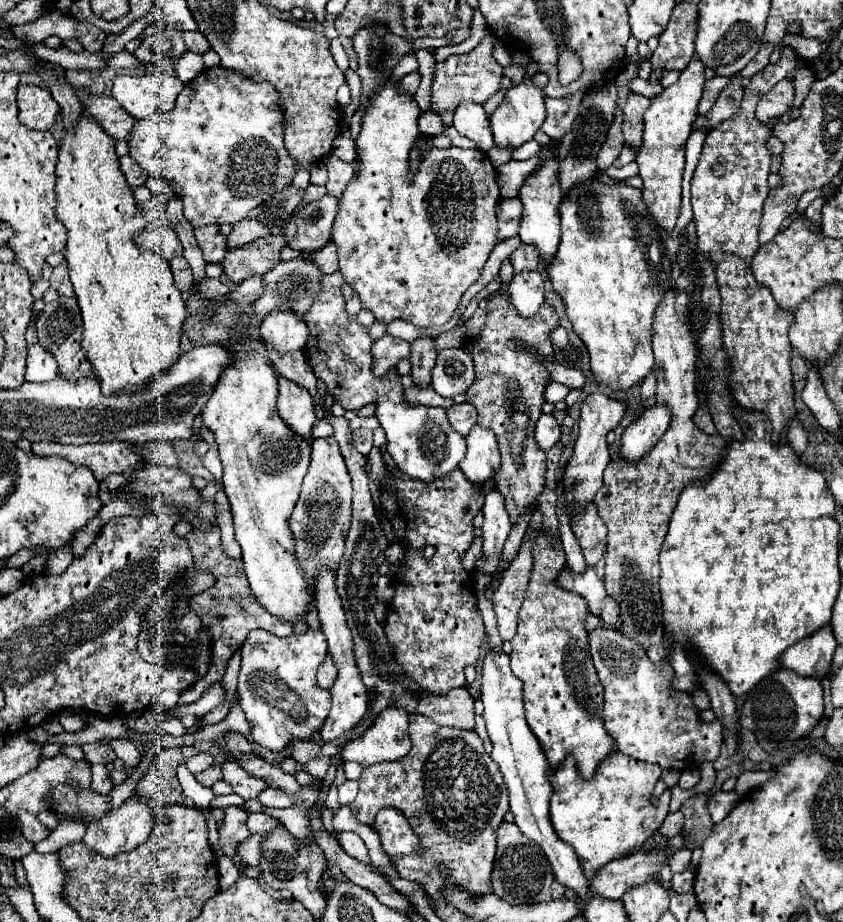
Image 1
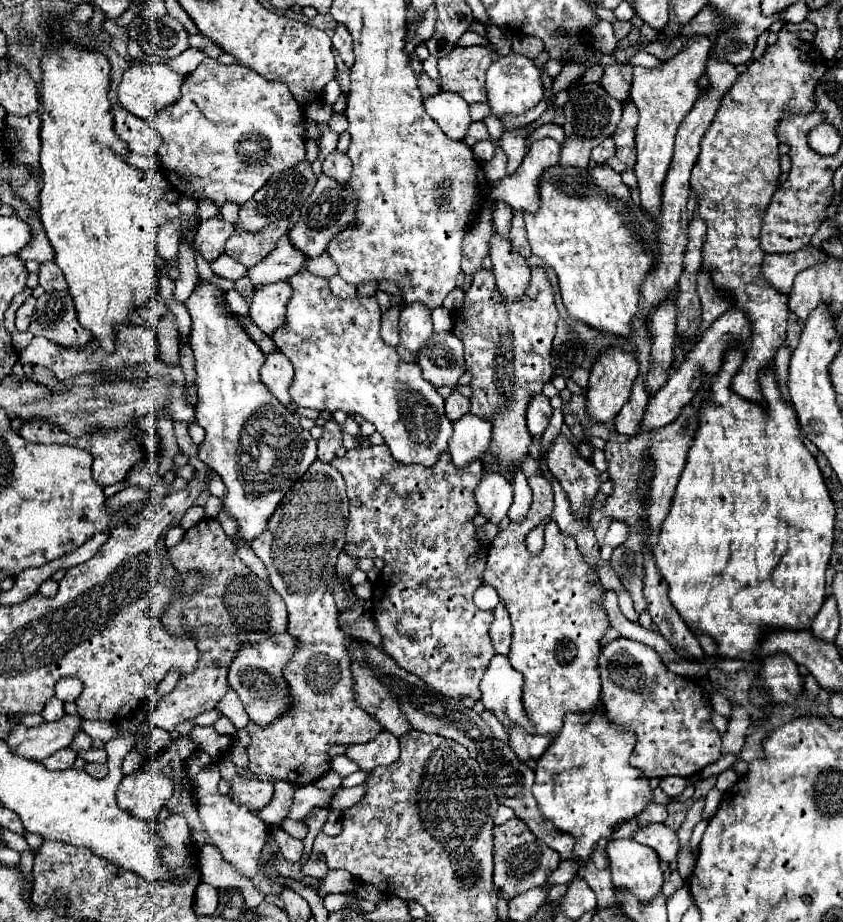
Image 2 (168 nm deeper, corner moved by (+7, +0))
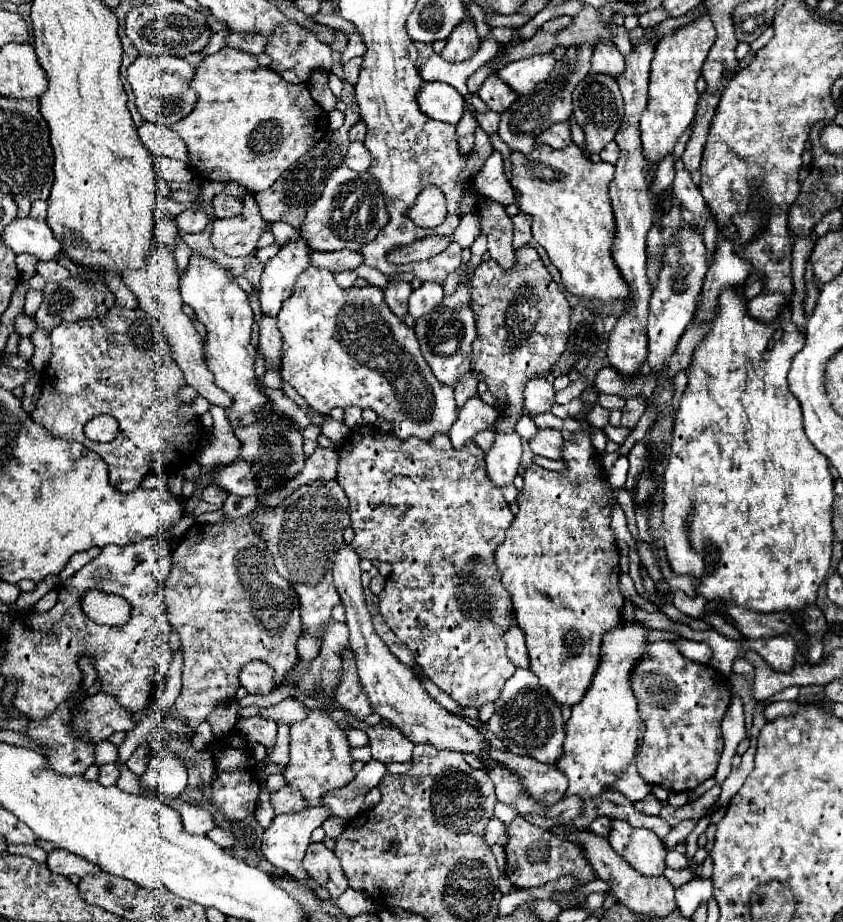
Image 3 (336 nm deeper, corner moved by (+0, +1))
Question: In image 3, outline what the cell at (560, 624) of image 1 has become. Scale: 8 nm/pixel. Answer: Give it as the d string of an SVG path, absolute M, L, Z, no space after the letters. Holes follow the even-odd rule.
M575 433L573 435L573 441L565 441L565 449L563 449L563 459L569 463L569 469L563 471L563 473L557 473L557 471L547 471L543 467L539 467L537 463L531 463L531 467L527 467L523 479L525 479L525 487L523 487L523 501L519 503L519 513L517 517L513 519L511 527L507 529L507 537L505 541L497 547L495 551L495 565L499 569L499 575L501 575L501 583L503 587L507 589L507 593L511 595L511 601L513 601L513 611L515 611L515 619L517 619L517 625L523 629L525 633L525 641L527 641L527 651L529 651L529 661L531 661L531 671L539 677L539 685L547 689L549 697L557 703L557 705L575 705L579 703L597 669L599 669L599 663L601 663L601 645L603 645L603 637L605 633L609 633L611 629L619 627L621 625L621 609L623 609L623 603L625 603L625 597L621 595L617 583L619 583L619 549L617 549L617 543L613 539L613 533L609 529L609 517L607 517L607 507L605 507L605 489L603 489L603 469L601 469L601 463L599 463L599 457L591 445L591 439L587 433Z

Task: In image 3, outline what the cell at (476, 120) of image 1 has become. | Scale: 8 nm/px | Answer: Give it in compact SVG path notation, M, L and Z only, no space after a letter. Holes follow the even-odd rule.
M425 83L419 91L419 107L431 119L457 125L465 111L465 97L443 83Z

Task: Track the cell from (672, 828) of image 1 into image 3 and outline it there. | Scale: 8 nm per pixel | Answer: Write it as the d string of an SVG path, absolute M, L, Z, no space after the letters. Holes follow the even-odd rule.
M649 793L649 795L647 795L647 799L643 799L643 801L635 803L635 811L645 813L645 815L659 815L661 807L663 807L663 803L661 803L653 793Z

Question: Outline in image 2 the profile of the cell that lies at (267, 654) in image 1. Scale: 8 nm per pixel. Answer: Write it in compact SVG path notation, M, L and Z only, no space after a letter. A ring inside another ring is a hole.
M288 632L270 636L260 644L246 642L240 648L236 660L230 666L228 682L230 682L230 688L240 696L252 722L266 726L268 722L274 722L280 714L284 714L290 708L290 692L282 676L282 668L288 664L294 650L296 650L296 640Z

